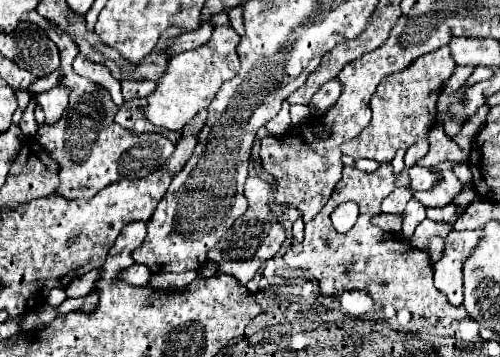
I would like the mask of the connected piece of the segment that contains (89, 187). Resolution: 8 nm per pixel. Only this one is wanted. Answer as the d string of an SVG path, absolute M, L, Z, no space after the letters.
M44 19L42 23L44 23L44 29L48 29L48 37L56 43L59 49L62 77L60 77L58 85L66 87L70 91L68 109L62 115L62 119L52 127L40 127L38 135L36 135L38 143L60 165L60 187L56 193L66 199L92 199L106 185L112 185L120 179L142 179L142 177L150 175L154 169L162 167L164 161L174 151L174 143L170 139L166 139L160 133L140 133L138 135L138 133L128 131L114 123L114 113L118 111L118 105L122 105L124 100L129 101L136 98L136 95L146 97L148 93L152 93L156 89L156 83L152 83L152 81L138 81L138 83L122 81L122 93L120 93L120 81L110 75L108 67L98 65L82 55L76 57L76 53L78 53L76 43L70 39L70 35L54 29L48 19Z

